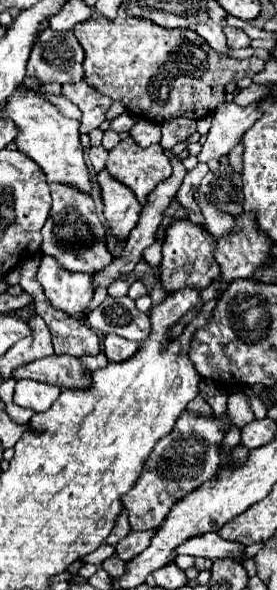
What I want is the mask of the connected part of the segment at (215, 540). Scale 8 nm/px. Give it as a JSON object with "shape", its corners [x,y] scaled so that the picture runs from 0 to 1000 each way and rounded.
{"shape":[[[787,903],[722,907],[708,914],[679,914],[679,920],[650,924],[650,937],[693,941],[693,944],[751,944],[765,951],[780,947],[838,947],[838,951],[881,951],[881,927],[838,917],[809,917]]]}

